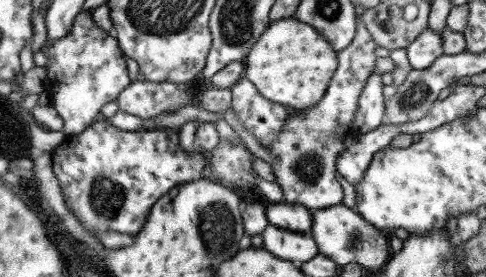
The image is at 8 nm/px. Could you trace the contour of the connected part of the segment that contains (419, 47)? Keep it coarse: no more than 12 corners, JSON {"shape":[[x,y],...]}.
{"shape":[[426,29],[407,50],[413,69],[445,54],[442,32]]}

